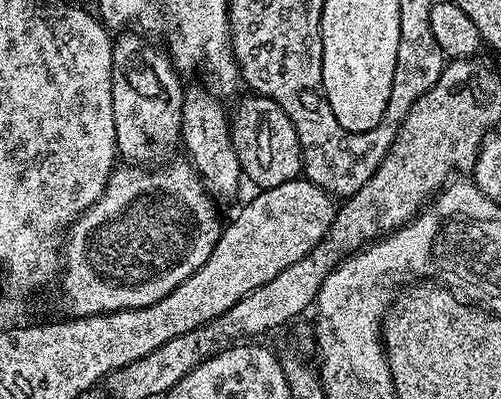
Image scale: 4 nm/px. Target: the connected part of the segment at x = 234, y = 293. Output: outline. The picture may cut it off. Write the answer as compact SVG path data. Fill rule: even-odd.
M298 178L291 182L283 182L283 186L262 188L256 193L254 200L249 200L237 212L237 217L230 224L226 223L221 230L221 237L215 242L207 262L195 270L171 294L159 298L151 306L128 308L122 312L104 312L101 316L72 317L81 324L81 368L85 372L93 372L97 368L97 376L101 381L107 374L151 354L151 350L159 350L171 338L179 338L215 318L219 318L235 302L239 302L247 294L259 290L263 282L271 282L275 274L283 274L287 266L295 266L299 258L303 258L311 249L329 233L329 227L335 215L335 200L328 192L315 186L309 180Z

